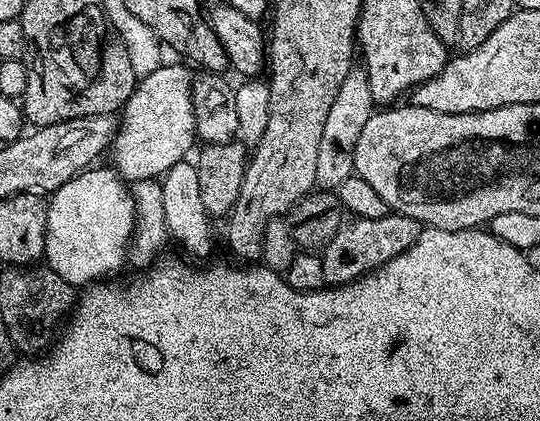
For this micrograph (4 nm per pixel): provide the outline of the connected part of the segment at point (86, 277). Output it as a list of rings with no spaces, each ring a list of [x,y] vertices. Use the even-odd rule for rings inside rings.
[[[97,169],[76,174],[67,184],[52,191],[47,202],[47,258],[56,264],[57,273],[68,278],[69,285],[74,288],[108,279],[121,265],[126,265],[129,238],[135,224],[135,204],[130,187],[118,176],[116,169]]]

